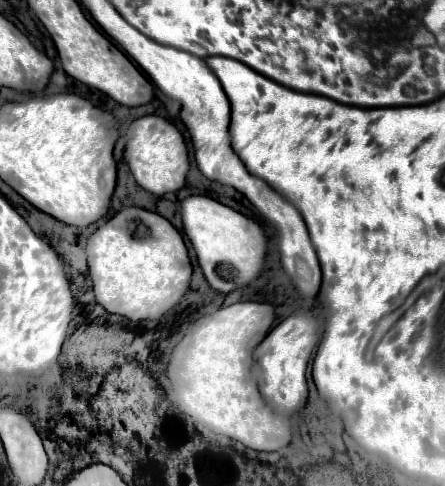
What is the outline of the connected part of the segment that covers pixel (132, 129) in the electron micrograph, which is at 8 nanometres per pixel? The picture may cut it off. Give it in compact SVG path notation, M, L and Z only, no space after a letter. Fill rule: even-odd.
M146 115L146 117L132 121L124 139L126 139L124 159L130 167L136 183L142 189L146 189L154 195L164 195L164 193L178 191L184 187L186 173L190 169L188 149L186 149L182 133L172 123L168 123L166 119L162 119L158 115Z

